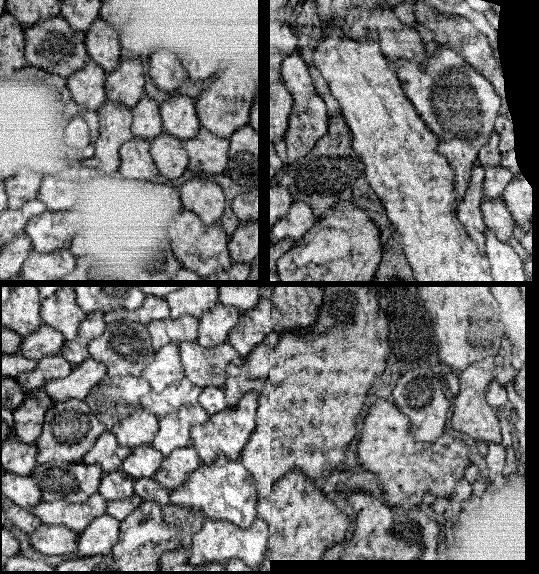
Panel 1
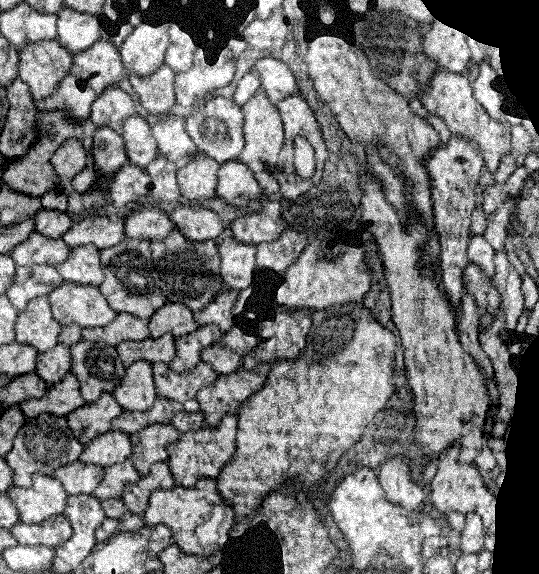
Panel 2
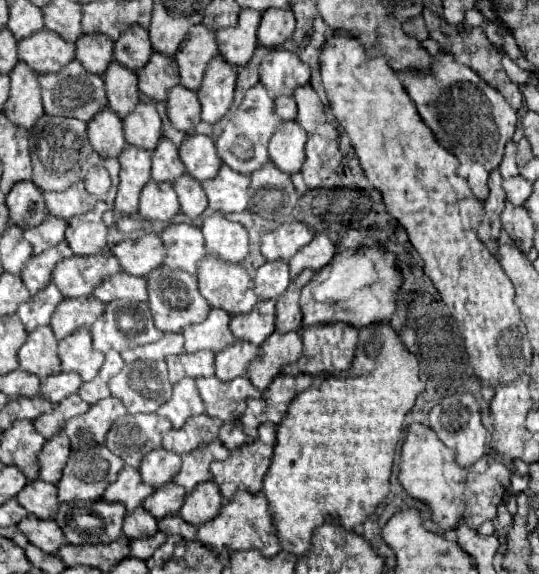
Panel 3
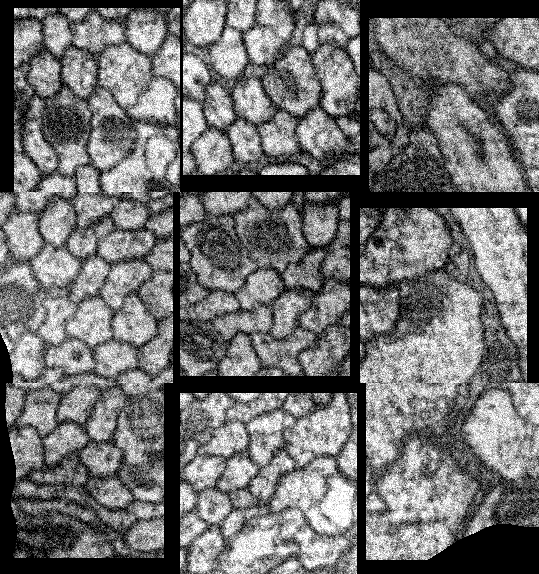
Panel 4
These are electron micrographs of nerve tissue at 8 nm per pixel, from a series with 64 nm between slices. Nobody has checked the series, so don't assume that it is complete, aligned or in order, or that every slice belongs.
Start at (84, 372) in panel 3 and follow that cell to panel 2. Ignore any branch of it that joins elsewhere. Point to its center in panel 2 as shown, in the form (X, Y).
(36, 326)

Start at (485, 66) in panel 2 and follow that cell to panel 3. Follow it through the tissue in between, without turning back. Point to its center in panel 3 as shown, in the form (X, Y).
(537, 102)

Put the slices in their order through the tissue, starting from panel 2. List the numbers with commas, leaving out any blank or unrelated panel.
2, 4, 1, 3

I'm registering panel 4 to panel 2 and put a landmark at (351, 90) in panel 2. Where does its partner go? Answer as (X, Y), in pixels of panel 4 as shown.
(424, 54)

